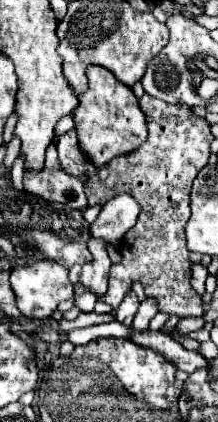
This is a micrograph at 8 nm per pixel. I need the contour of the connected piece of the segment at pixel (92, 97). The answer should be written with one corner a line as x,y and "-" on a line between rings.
93,65
87,69
87,79
89,89
79,97
79,105
73,111
75,129
81,153
95,167
103,167
113,157
133,153
143,143
143,139
147,139
147,121
139,107
139,99
111,71

